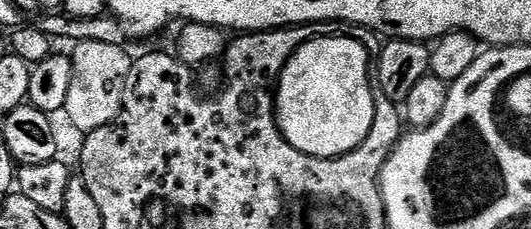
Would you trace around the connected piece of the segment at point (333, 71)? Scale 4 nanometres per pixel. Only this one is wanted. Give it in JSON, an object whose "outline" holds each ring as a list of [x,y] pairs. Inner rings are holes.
{"outline":[[[316,35],[311,41],[304,42],[299,49],[290,57],[284,70],[281,73],[280,80],[277,83],[277,123],[280,131],[293,148],[305,155],[315,156],[316,158],[337,158],[340,155],[349,154],[359,146],[370,134],[371,125],[374,124],[374,96],[373,80],[371,77],[371,54],[368,47],[358,37],[352,35]]]}

